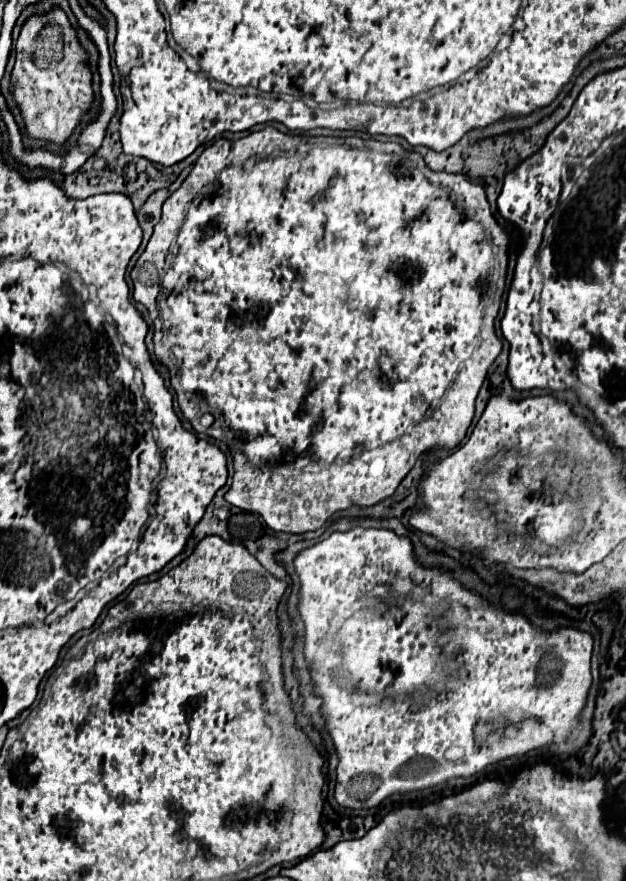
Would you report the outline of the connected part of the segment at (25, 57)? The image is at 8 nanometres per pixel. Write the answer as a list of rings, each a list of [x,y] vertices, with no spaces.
[[[54,6],[48,12],[33,13],[24,22],[19,36],[10,90],[20,108],[26,134],[34,140],[62,146],[94,102],[92,72],[86,62],[88,50],[80,44],[76,30],[70,26],[70,20],[60,6]]]

